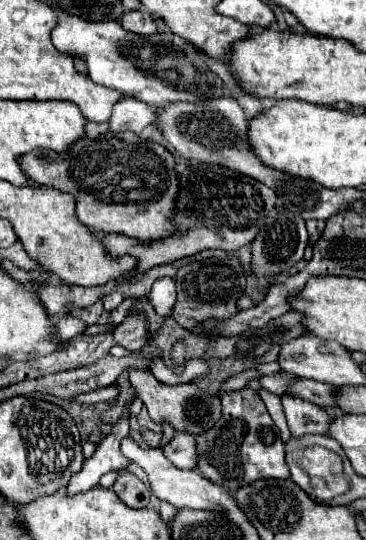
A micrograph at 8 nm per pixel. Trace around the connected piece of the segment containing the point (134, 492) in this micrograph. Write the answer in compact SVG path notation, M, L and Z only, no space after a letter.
M120 473L114 487L112 487L112 491L132 509L148 507L150 493L148 493L146 485L138 477L134 477L130 473Z

